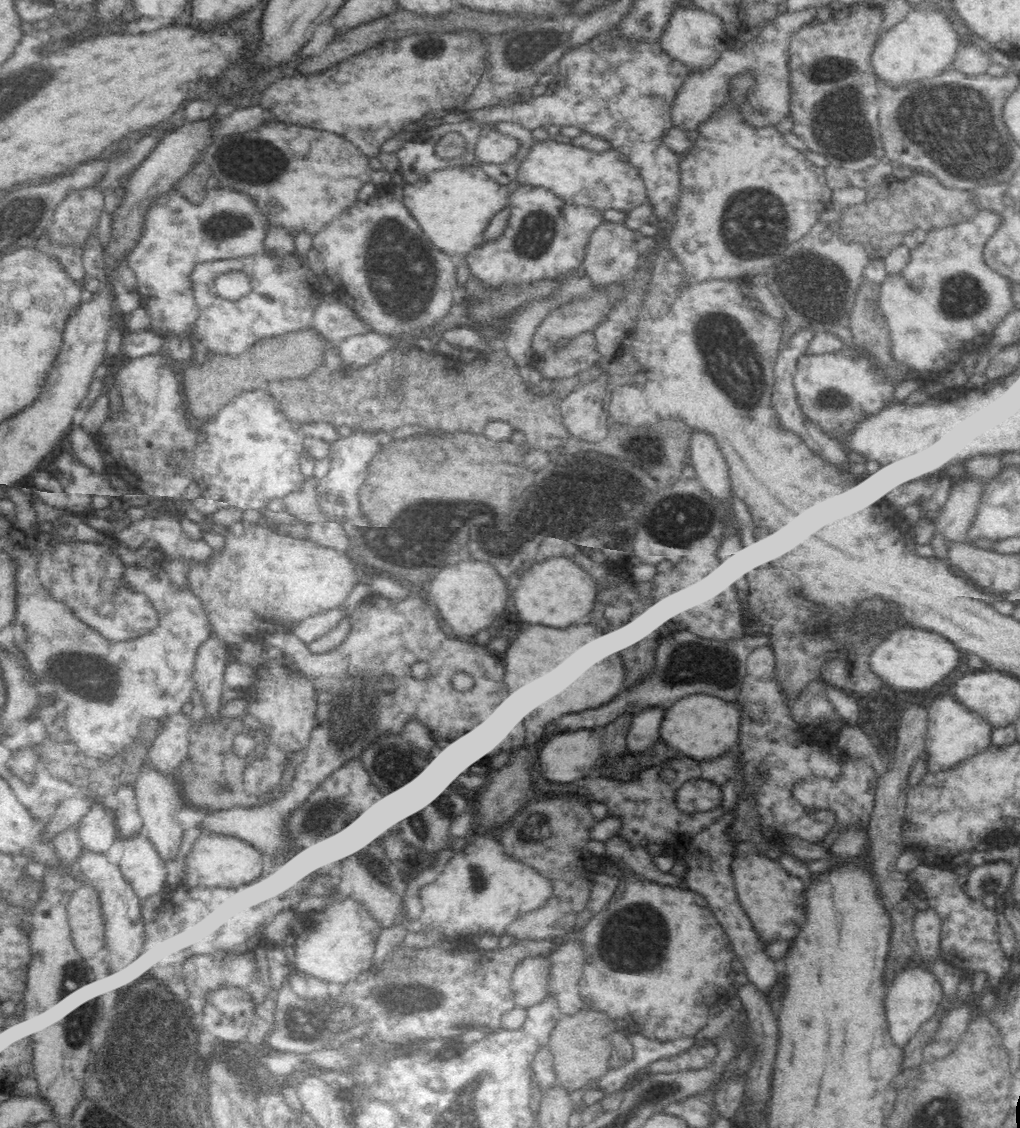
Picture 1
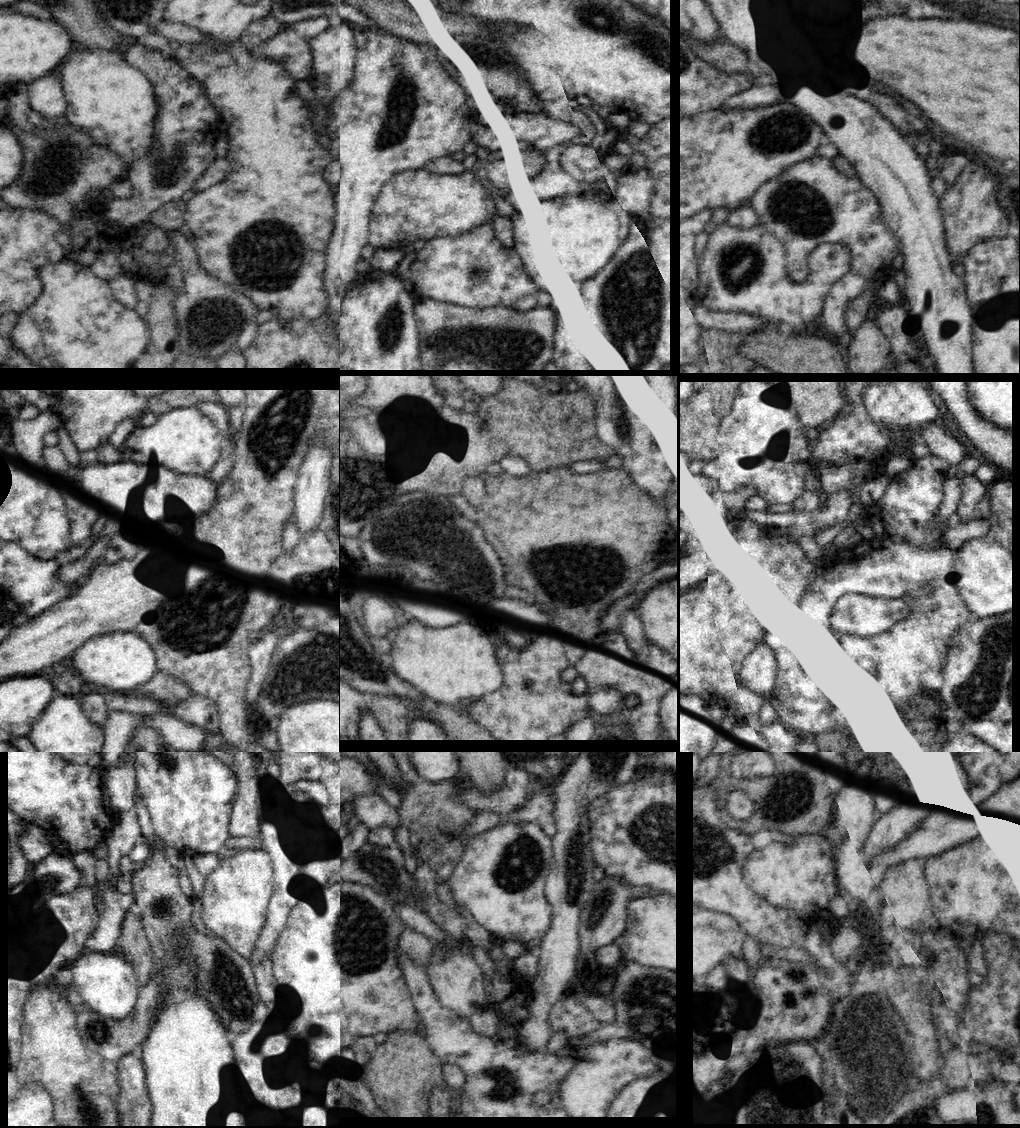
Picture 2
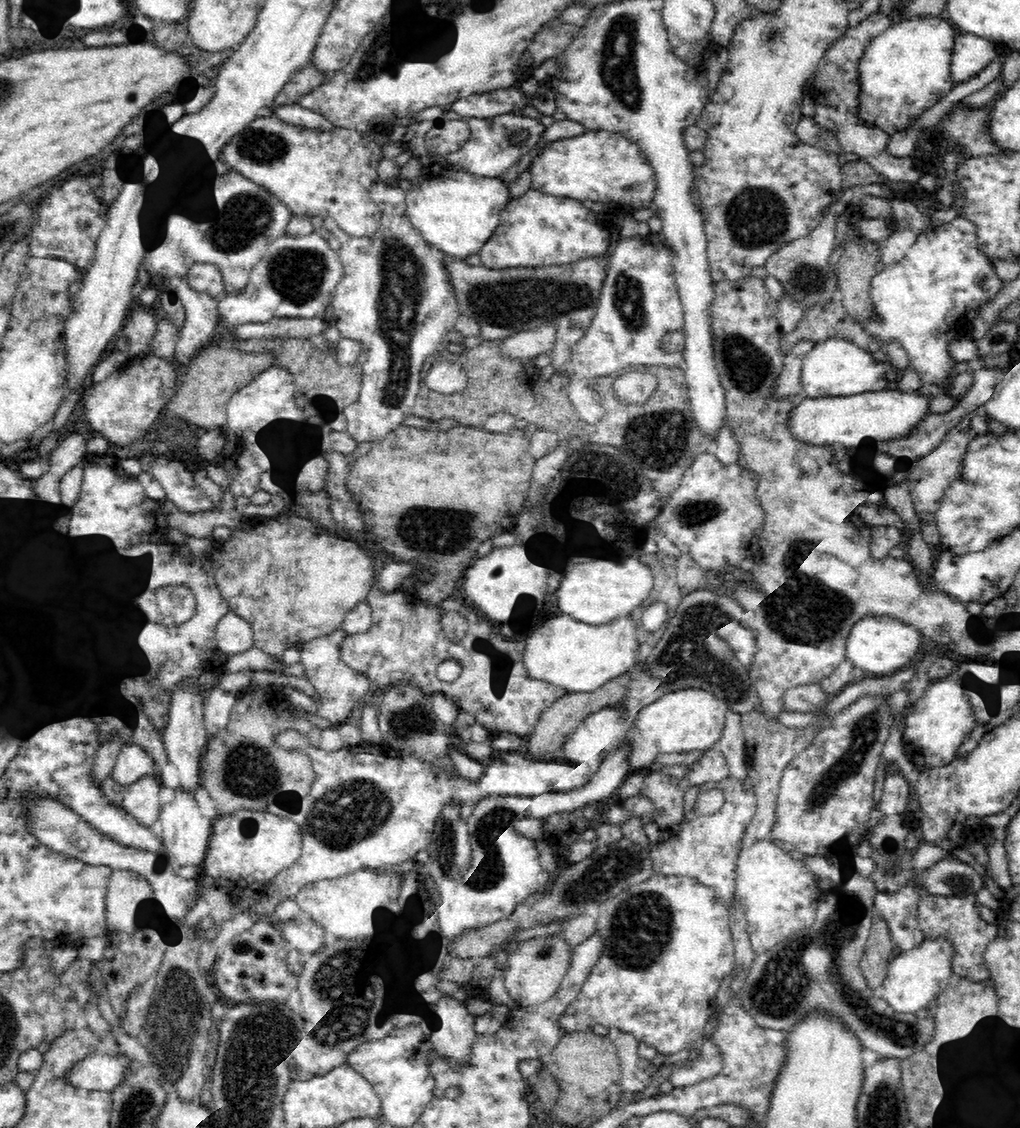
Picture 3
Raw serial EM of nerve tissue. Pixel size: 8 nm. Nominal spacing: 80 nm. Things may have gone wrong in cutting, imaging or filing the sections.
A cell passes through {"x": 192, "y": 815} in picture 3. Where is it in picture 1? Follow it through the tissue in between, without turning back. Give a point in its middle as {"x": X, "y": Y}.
{"x": 144, "y": 871}

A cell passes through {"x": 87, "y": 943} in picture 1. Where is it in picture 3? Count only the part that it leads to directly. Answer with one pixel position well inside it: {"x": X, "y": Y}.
{"x": 129, "y": 897}

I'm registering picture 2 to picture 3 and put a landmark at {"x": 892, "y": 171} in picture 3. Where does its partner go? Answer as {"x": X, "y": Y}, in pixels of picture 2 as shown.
{"x": 130, "y": 211}

